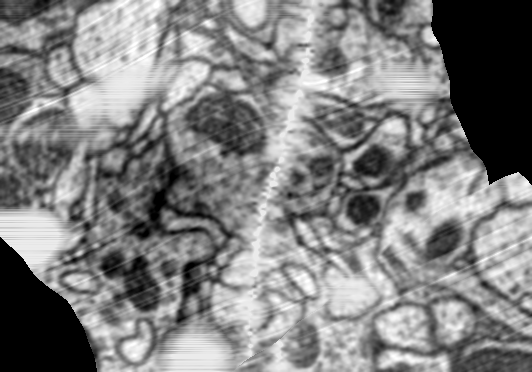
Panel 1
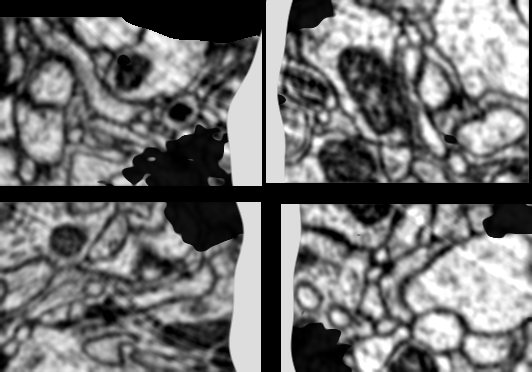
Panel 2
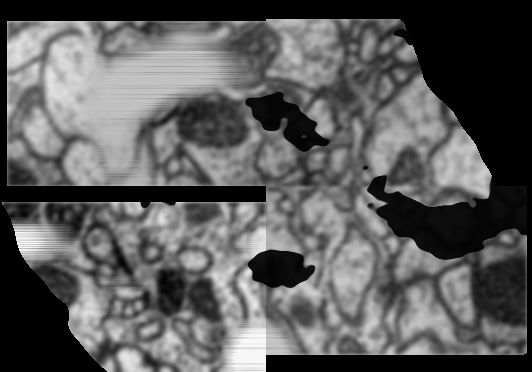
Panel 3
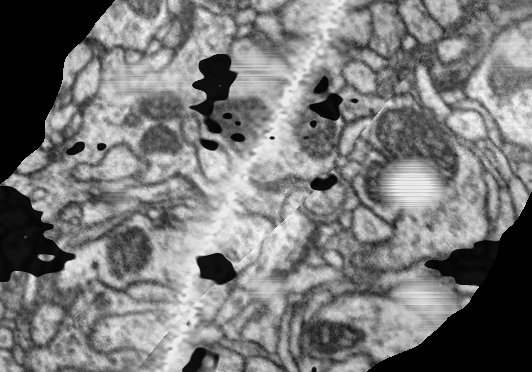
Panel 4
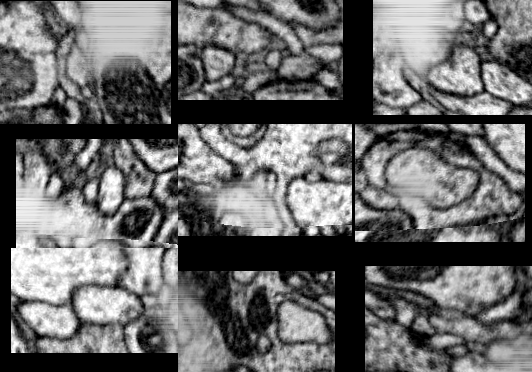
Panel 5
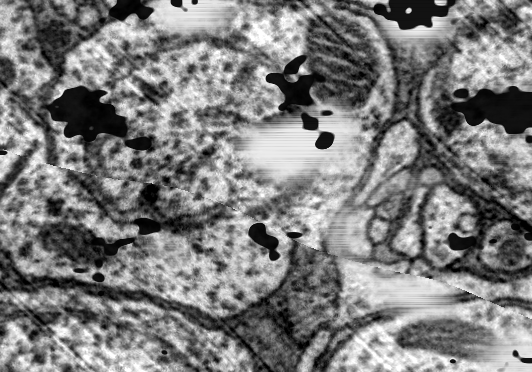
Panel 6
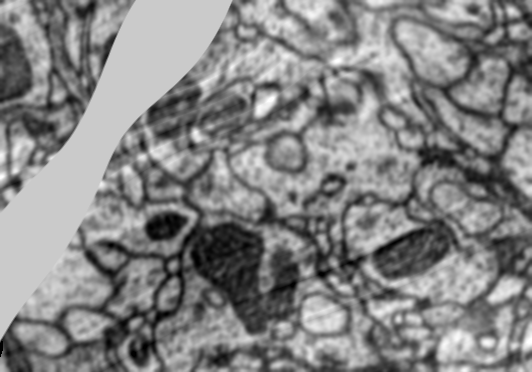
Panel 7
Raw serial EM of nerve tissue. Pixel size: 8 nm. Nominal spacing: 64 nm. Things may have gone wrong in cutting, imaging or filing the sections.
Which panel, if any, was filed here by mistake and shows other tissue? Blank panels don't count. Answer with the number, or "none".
6

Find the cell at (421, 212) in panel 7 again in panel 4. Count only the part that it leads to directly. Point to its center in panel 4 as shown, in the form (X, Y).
(151, 292)

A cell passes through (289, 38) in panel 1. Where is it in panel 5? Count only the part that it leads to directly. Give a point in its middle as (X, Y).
(78, 69)

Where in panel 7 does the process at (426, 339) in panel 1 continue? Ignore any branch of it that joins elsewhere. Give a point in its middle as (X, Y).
(482, 93)

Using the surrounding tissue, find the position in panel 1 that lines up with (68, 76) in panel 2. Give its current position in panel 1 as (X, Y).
(458, 294)

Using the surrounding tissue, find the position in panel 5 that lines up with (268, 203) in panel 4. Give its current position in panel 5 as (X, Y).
(255, 152)

